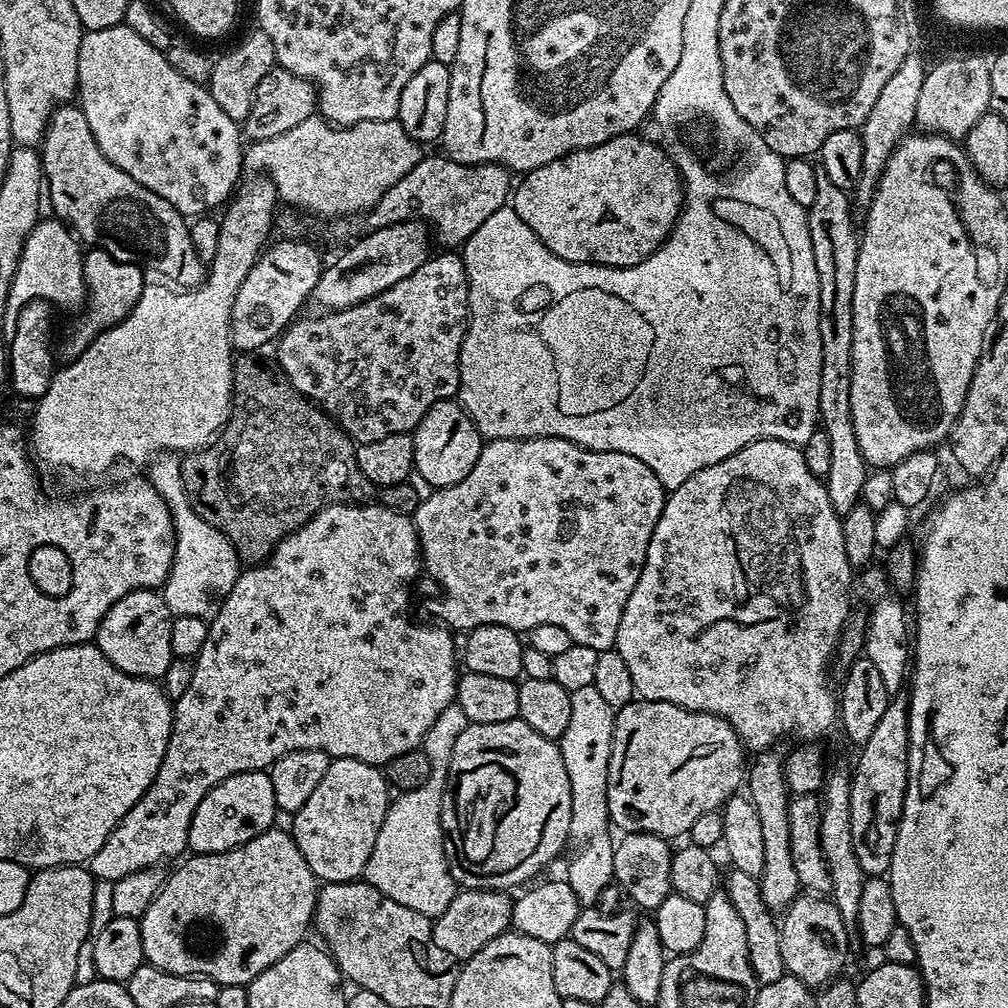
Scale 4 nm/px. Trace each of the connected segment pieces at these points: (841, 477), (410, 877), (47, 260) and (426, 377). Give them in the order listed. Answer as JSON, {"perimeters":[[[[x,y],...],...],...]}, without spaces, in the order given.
{"perimeters":[[[[823,170],[817,171],[816,177],[818,178],[818,194],[806,211],[810,246],[814,250],[814,266],[818,266],[818,282],[820,283],[818,334],[822,334],[822,382],[818,382],[818,410],[820,411],[818,420],[826,438],[830,440],[831,449],[830,472],[823,478],[824,485],[834,510],[843,518],[852,507],[861,503],[863,484],[870,473],[869,465],[865,464],[862,458],[862,450],[858,450],[858,438],[854,438],[854,422],[850,414],[850,374],[852,373],[852,343],[854,342],[854,274],[858,262],[860,236],[857,223],[855,226],[852,222],[854,204],[849,193],[834,186],[834,182],[826,178]]],[[[453,702],[438,714],[430,730],[424,735],[422,750],[426,758],[430,758],[432,773],[430,778],[418,790],[399,793],[389,803],[388,813],[382,822],[382,830],[378,830],[378,838],[374,838],[374,850],[370,850],[370,858],[366,862],[362,873],[363,879],[370,886],[374,886],[382,894],[394,898],[398,906],[410,906],[410,910],[418,910],[422,915],[435,918],[450,906],[455,898],[458,885],[448,869],[448,853],[446,851],[446,837],[442,830],[440,821],[440,807],[444,797],[444,781],[448,778],[448,767],[450,766],[450,754],[454,742],[458,742],[458,734],[466,730],[468,719],[465,712]]],[[[41,219],[30,230],[22,246],[17,272],[10,282],[8,316],[19,315],[24,304],[32,300],[46,300],[57,309],[76,308],[85,303],[86,291],[83,274],[84,255],[82,244],[59,219]]],[[[452,250],[441,253],[418,266],[410,278],[390,286],[390,290],[341,312],[297,318],[279,337],[279,371],[303,396],[322,406],[357,445],[378,442],[386,434],[411,433],[434,402],[455,397],[461,391],[470,285],[463,259]]]]}

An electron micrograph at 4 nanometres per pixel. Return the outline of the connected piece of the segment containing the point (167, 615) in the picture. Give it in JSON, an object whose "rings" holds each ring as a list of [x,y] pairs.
{"rings":[[[151,588],[134,590],[126,598],[118,598],[106,618],[98,626],[94,643],[96,647],[122,670],[131,676],[159,681],[166,674],[170,662],[174,659],[170,646],[170,626],[174,617],[166,606],[163,595]]]}

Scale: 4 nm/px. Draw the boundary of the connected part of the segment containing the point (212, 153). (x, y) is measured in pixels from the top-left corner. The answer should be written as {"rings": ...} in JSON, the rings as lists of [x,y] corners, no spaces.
{"rings":[[[127,24],[85,31],[78,50],[76,87],[78,106],[86,114],[86,122],[90,122],[90,134],[94,134],[98,150],[102,150],[118,170],[126,170],[134,182],[142,182],[146,190],[154,190],[158,198],[166,198],[185,218],[211,213],[216,210],[212,208],[219,209],[235,193],[242,180],[240,171],[246,168],[246,148],[243,143],[240,145],[241,125],[214,102],[205,85],[182,78],[161,49],[150,46],[146,38],[134,34]]]}

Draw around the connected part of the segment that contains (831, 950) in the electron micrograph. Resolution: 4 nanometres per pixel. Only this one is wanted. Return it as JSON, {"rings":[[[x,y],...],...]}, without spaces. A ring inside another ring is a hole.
{"rings":[[[812,894],[797,896],[782,916],[780,941],[782,942],[785,973],[798,978],[813,990],[829,985],[844,972],[844,963],[848,960],[848,928],[849,925],[844,921],[842,914],[836,909],[836,905],[832,903],[831,899],[817,898]]]}

